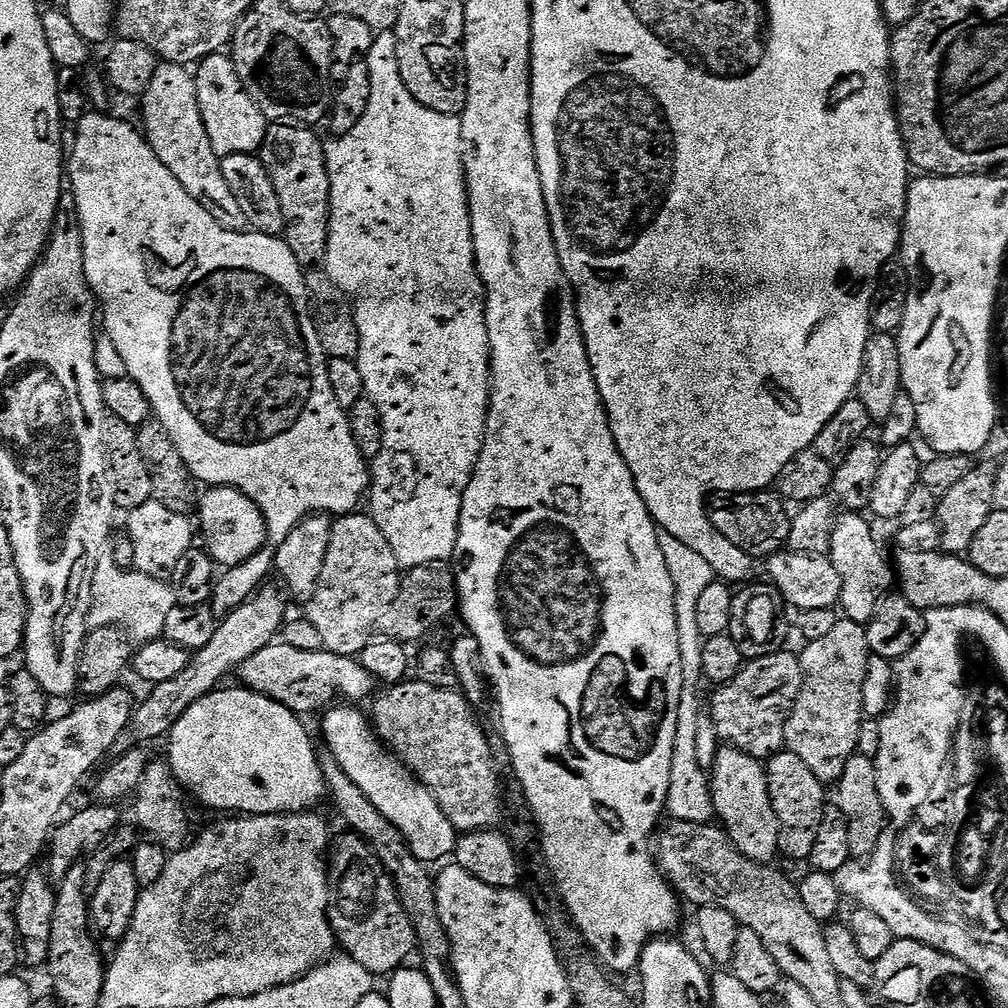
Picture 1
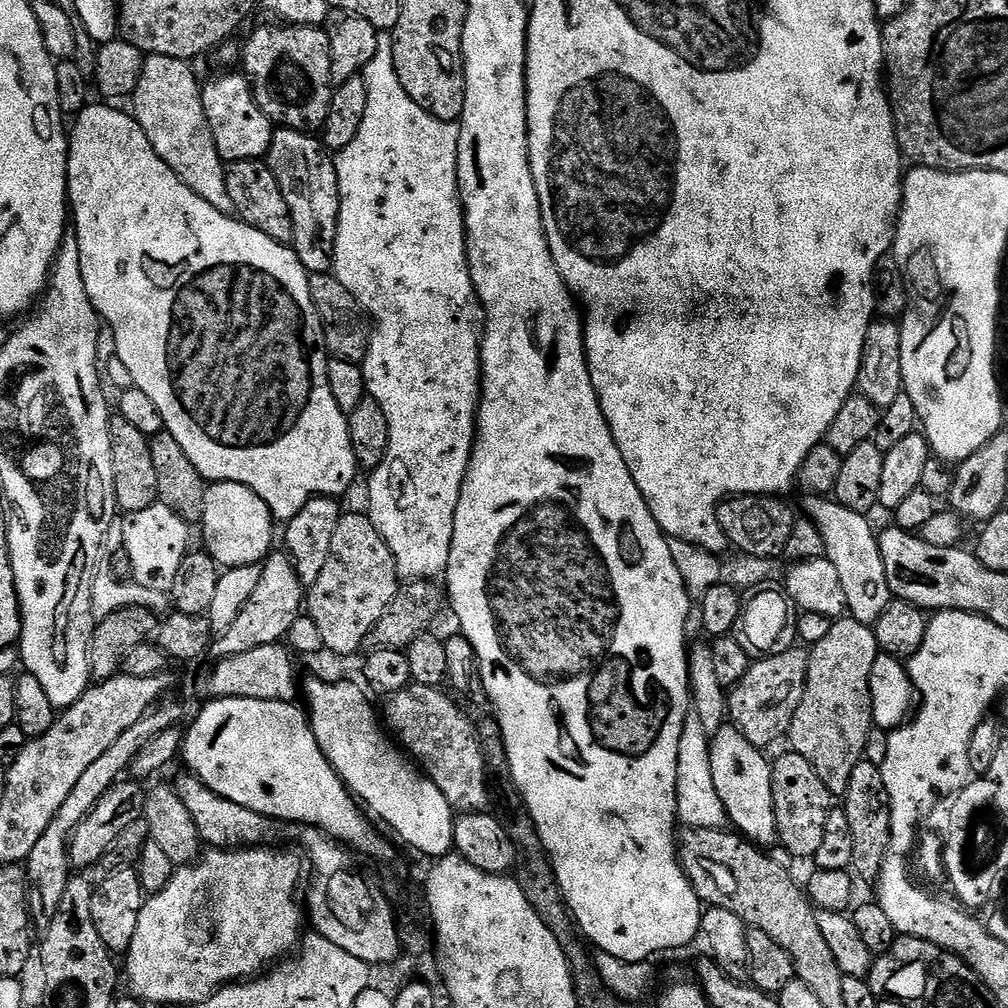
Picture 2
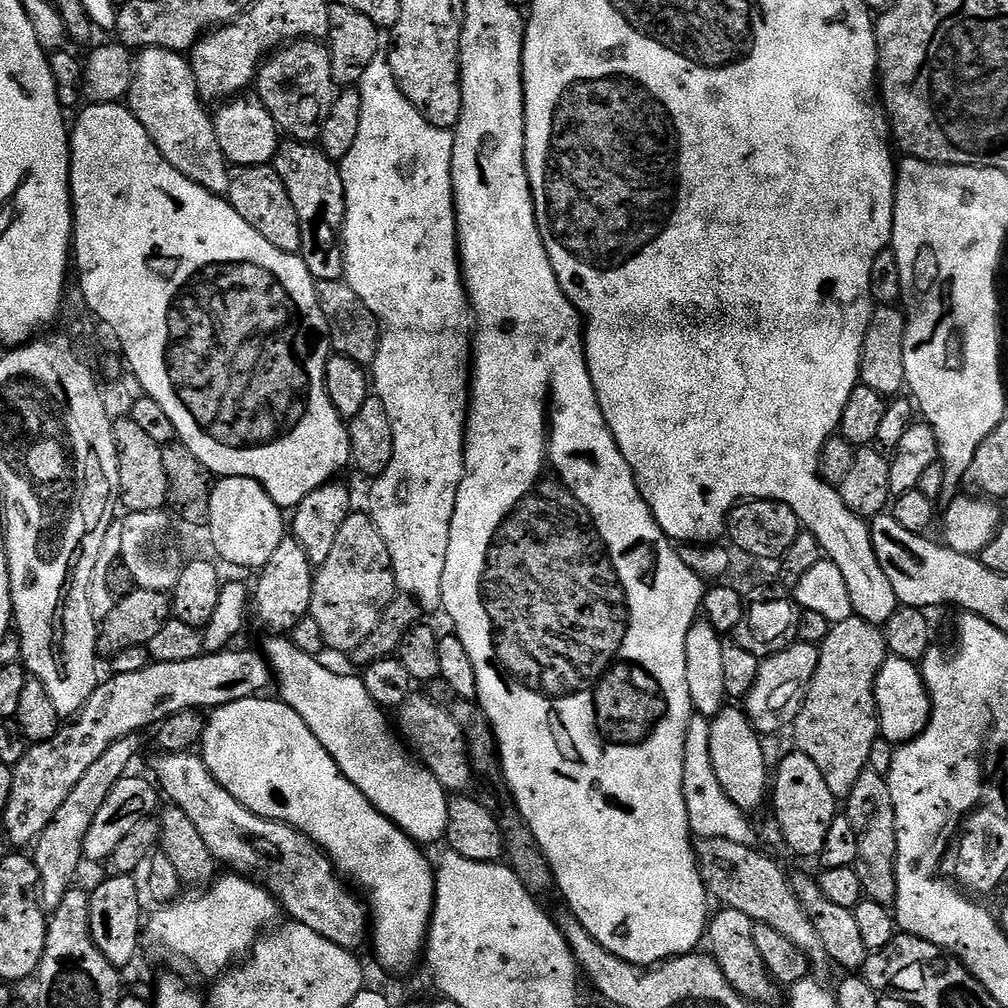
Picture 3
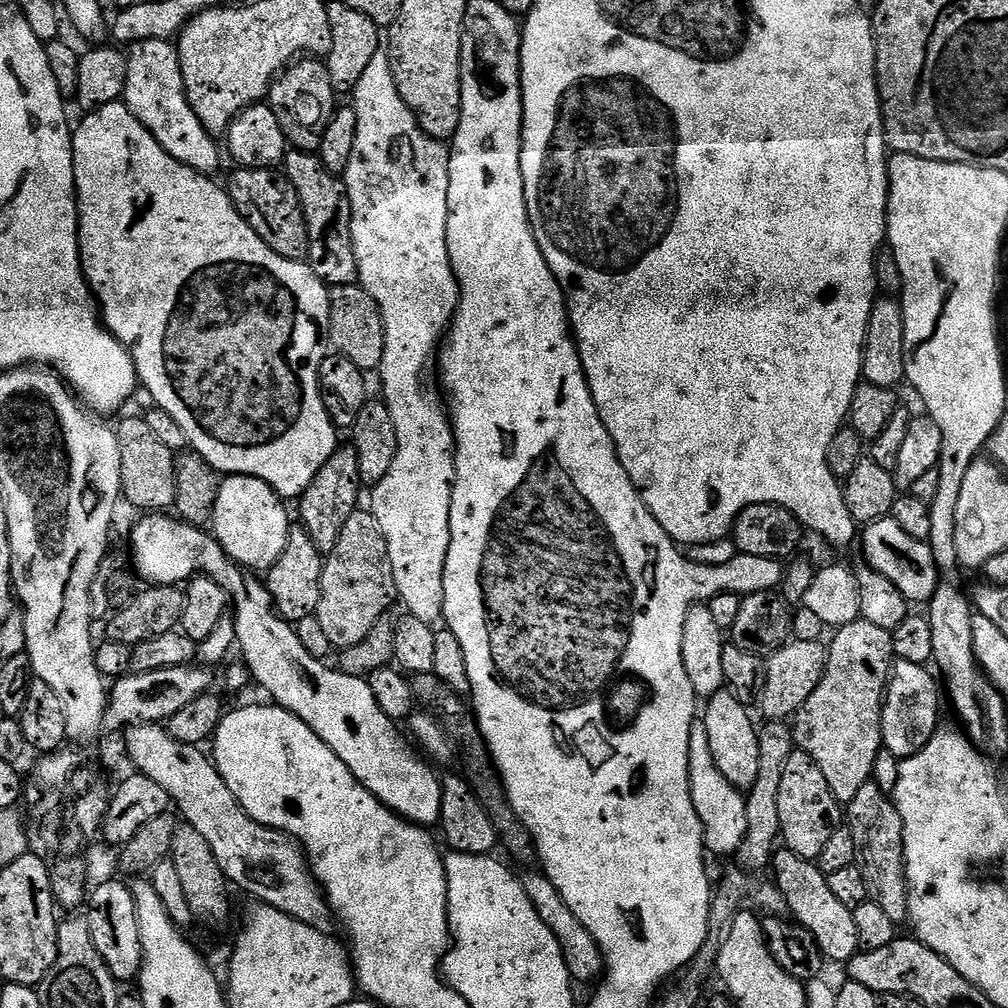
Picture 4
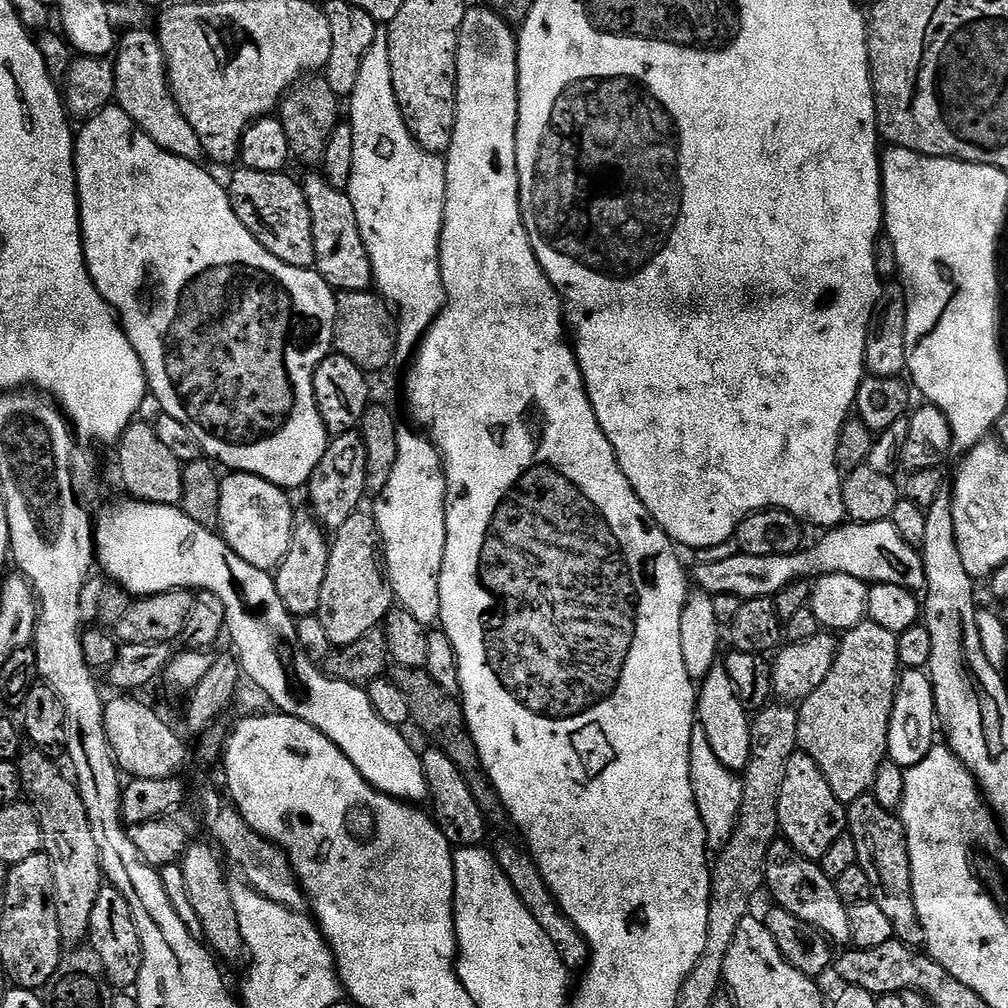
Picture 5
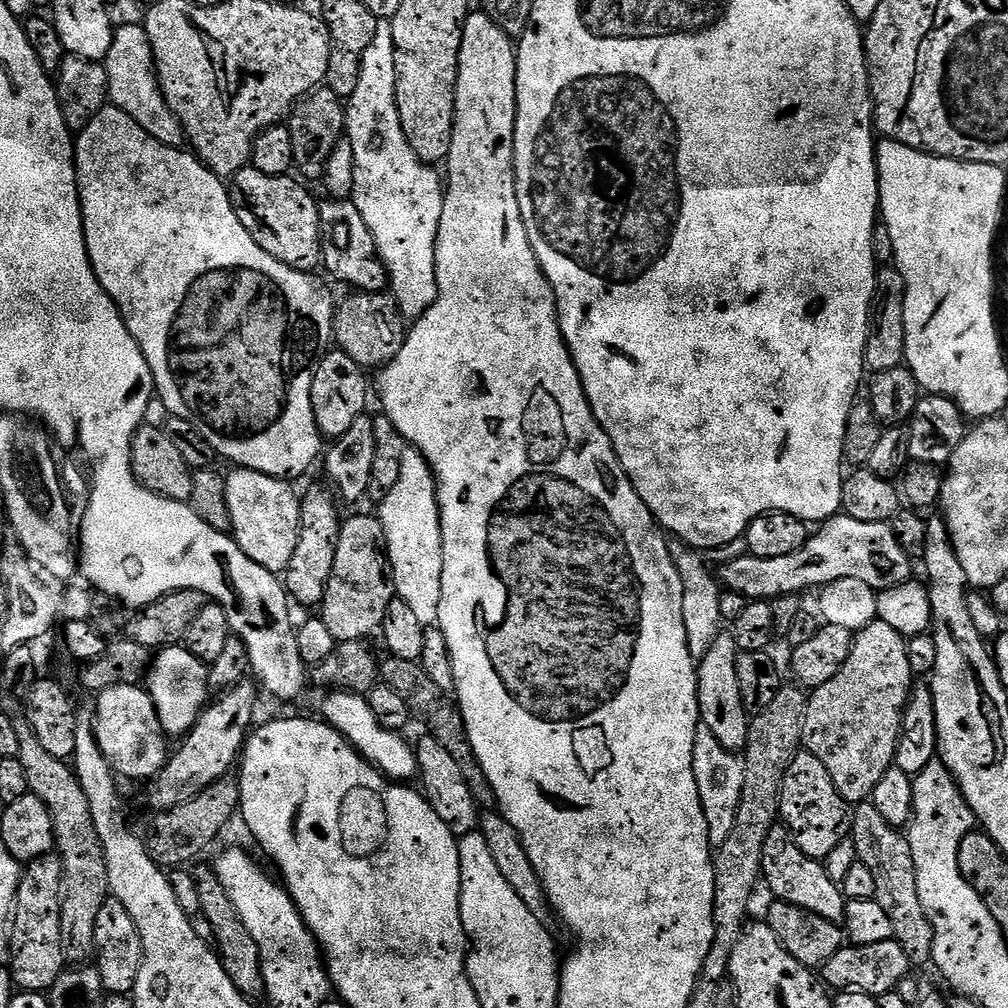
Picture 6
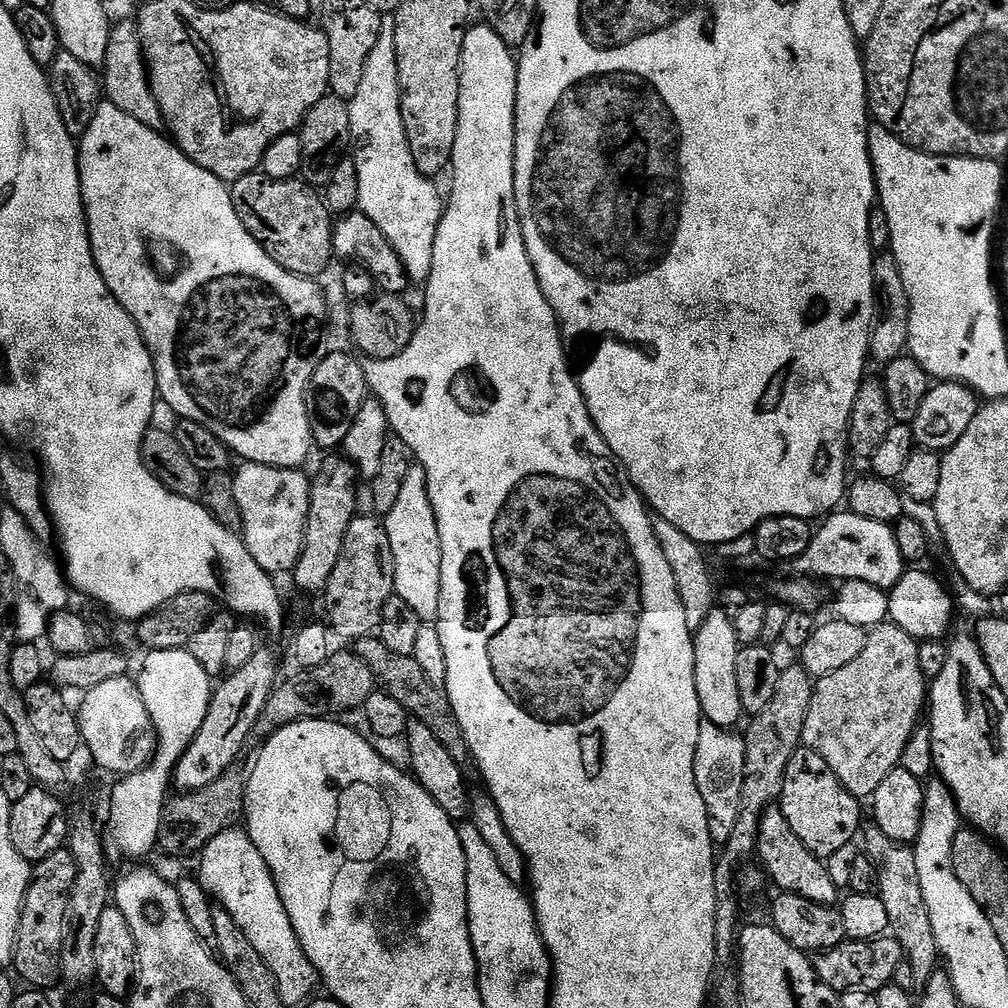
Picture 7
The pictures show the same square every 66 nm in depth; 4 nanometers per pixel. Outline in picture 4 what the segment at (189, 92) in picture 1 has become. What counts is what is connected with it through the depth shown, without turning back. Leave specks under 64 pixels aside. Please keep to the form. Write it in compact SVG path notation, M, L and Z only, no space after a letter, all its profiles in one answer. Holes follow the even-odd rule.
M137 40L135 44L131 45L126 52L126 63L124 65L124 95L122 102L130 110L130 114L134 114L134 118L138 118L138 122L142 122L142 126L146 126L146 130L150 130L150 134L154 134L154 142L158 142L158 146L162 146L162 150L166 150L166 154L170 154L170 158L174 158L178 162L182 162L182 166L190 166L195 172L202 172L205 174L216 174L220 168L220 152L222 156L222 148L216 145L217 137L210 134L204 128L203 122L198 118L198 114L194 114L194 110L190 106L190 102L186 98L186 88L182 82L182 68L180 66L180 59L176 53L176 45L172 40Z

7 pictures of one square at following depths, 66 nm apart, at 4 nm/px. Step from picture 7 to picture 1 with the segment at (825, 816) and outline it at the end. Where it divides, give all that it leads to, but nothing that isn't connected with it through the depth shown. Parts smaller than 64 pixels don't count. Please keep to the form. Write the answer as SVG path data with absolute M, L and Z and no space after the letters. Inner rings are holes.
M781 750L774 756L769 756L766 761L768 774L768 789L770 802L774 806L776 821L780 824L780 842L783 851L789 852L796 860L807 861L814 850L814 842L818 839L818 826L822 826L822 818L826 801L824 801L825 781L819 780L798 758L798 754Z

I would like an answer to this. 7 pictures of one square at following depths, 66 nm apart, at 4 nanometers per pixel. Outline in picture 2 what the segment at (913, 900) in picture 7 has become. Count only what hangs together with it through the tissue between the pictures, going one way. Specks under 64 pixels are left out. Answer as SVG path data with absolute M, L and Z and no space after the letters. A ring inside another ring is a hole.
M862 759L854 766L850 786L842 797L842 807L846 818L850 818L850 835L854 837L852 868L855 875L859 879L861 876L864 880L879 881L890 843L890 798L878 764Z

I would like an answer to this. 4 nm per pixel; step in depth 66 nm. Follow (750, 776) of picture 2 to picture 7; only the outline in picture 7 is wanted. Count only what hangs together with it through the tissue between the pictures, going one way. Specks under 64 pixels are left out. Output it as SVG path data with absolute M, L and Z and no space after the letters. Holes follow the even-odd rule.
M719 610L712 612L710 618L706 618L706 622L694 634L694 686L698 690L700 715L703 719L714 722L714 726L719 728L735 729L737 727L735 724L745 719L742 697L738 694L738 678L734 678L734 669L738 667L741 647L738 634L734 634L734 622L725 612Z

